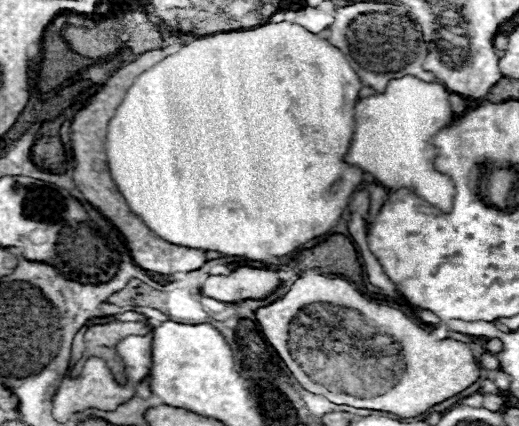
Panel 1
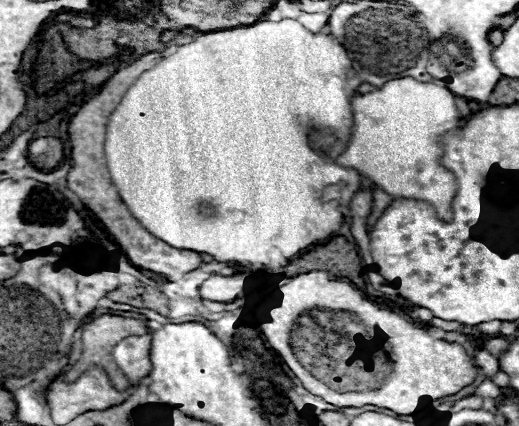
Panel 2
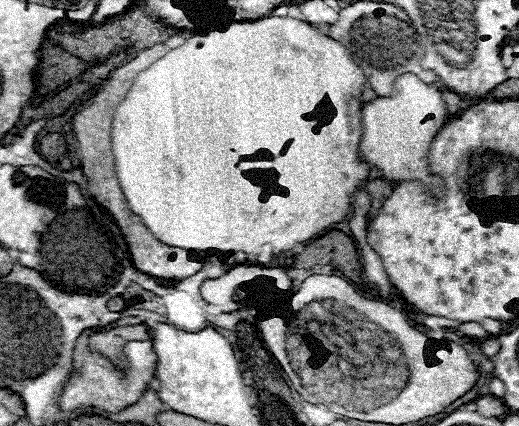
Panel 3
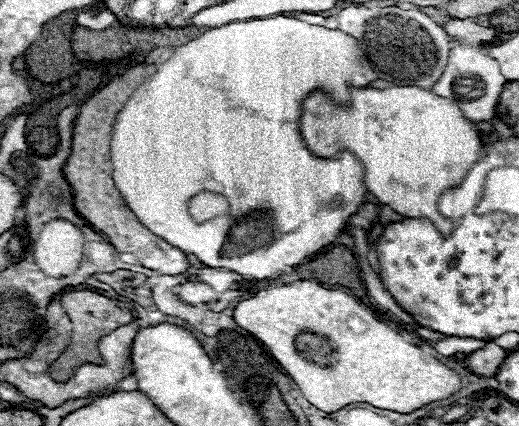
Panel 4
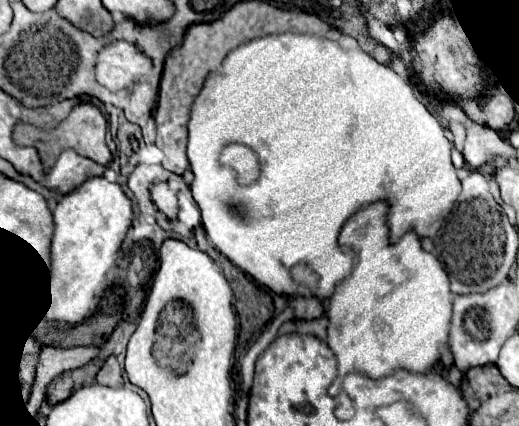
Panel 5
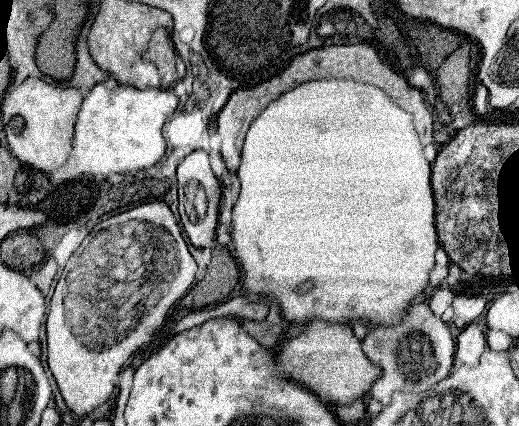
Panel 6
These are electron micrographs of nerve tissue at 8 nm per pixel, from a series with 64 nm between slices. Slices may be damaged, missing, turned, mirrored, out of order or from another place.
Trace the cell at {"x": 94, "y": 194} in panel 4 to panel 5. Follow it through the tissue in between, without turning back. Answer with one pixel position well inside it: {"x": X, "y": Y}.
{"x": 204, "y": 46}

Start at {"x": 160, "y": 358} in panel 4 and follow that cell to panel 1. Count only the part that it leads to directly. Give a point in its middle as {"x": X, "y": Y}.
{"x": 193, "y": 368}

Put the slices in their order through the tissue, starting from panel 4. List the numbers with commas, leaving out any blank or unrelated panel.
4, 5, 2, 1, 3, 6

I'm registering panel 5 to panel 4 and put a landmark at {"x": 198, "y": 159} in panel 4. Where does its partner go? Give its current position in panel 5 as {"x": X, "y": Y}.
{"x": 277, "y": 135}

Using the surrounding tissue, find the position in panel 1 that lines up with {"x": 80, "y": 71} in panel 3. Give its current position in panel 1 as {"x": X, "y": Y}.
{"x": 84, "y": 67}

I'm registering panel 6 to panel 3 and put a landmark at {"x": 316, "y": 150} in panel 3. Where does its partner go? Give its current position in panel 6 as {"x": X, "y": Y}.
{"x": 316, "y": 264}

